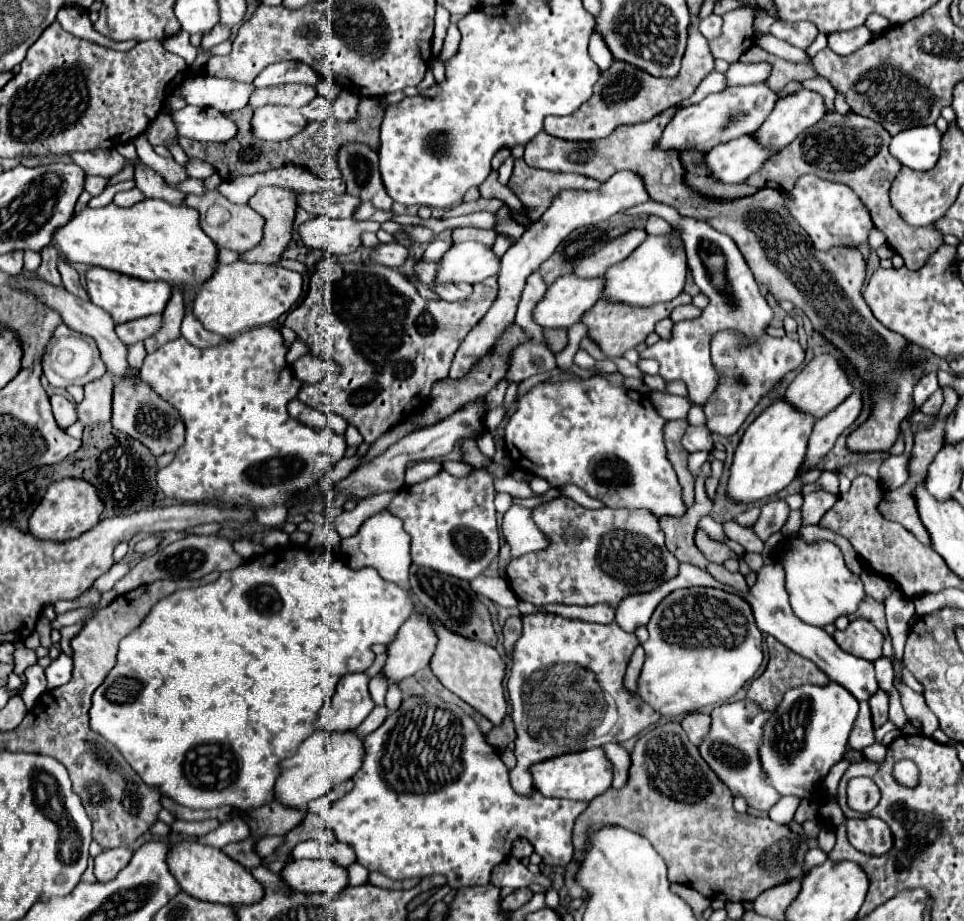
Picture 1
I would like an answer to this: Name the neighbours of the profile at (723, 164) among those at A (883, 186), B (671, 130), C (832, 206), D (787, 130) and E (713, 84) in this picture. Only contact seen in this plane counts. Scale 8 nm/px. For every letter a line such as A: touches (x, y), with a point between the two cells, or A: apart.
A: touches (761, 167)
B: touches (726, 141)
C: apart
D: touches (760, 144)
E: apart

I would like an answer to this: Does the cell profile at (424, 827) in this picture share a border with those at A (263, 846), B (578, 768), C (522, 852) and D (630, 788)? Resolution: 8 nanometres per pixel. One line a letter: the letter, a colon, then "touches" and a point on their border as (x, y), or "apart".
A: apart
B: touches (559, 797)
C: touches (522, 838)
D: touches (572, 830)

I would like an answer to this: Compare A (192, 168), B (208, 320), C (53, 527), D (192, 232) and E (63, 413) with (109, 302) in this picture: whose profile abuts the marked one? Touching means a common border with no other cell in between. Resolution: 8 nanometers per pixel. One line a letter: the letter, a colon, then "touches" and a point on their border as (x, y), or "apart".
A: apart
B: apart
C: apart
D: touches (132, 276)
E: apart

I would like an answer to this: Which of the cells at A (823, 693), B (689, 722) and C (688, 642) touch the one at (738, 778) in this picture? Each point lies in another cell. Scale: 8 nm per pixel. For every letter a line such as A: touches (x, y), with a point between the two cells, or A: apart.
A: touches (760, 758)
B: touches (709, 727)
C: touches (718, 704)

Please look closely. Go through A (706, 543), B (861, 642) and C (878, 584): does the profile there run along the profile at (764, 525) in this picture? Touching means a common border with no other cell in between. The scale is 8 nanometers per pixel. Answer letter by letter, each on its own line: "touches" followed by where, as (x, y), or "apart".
A: apart
B: apart
C: apart

